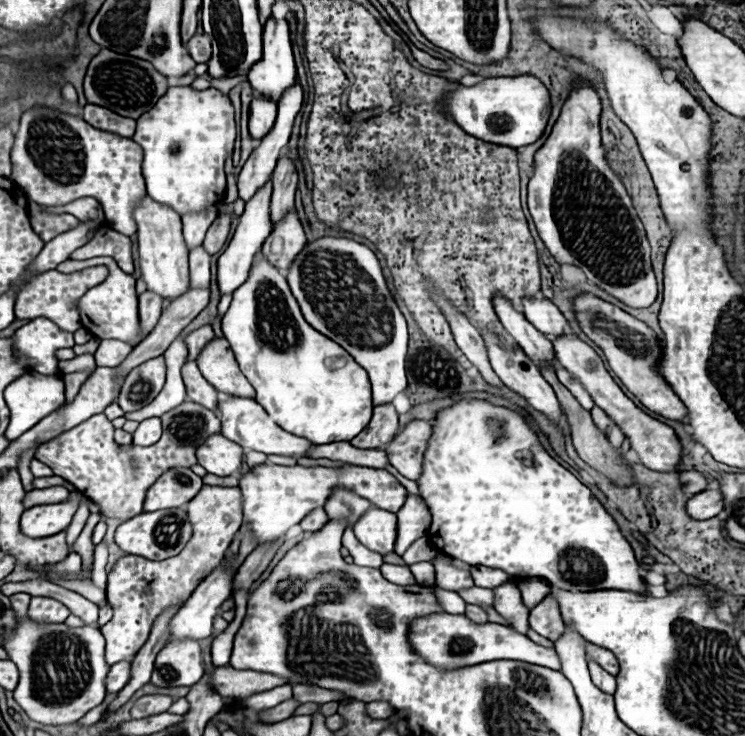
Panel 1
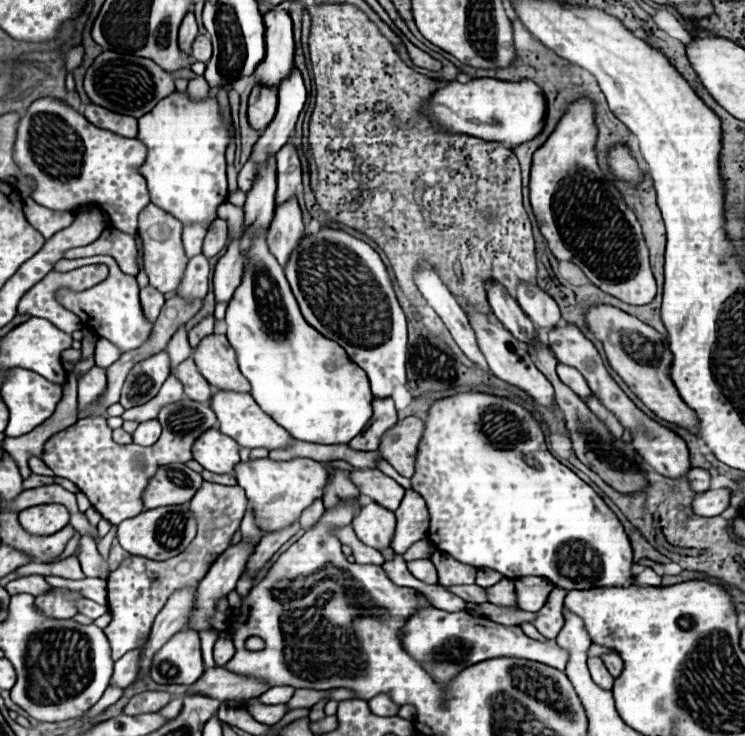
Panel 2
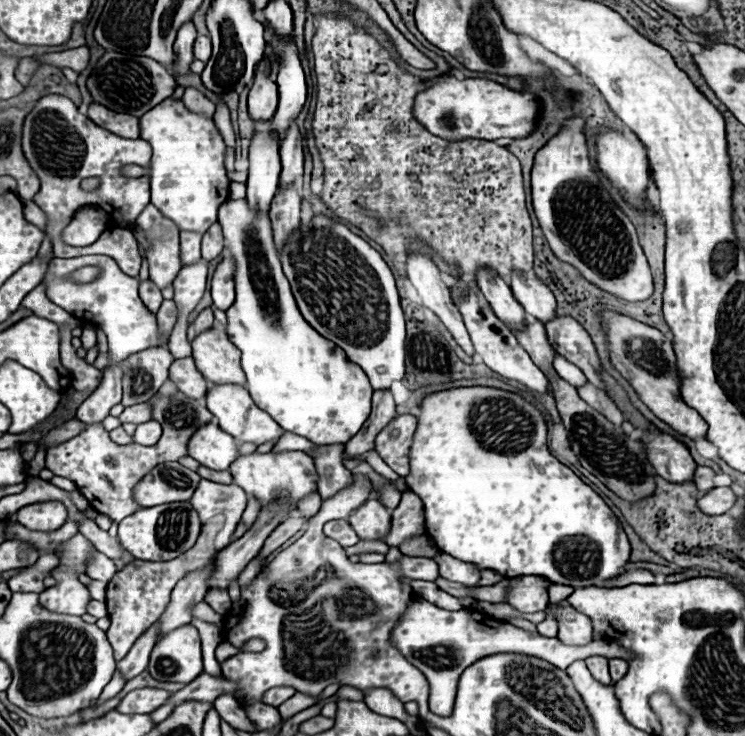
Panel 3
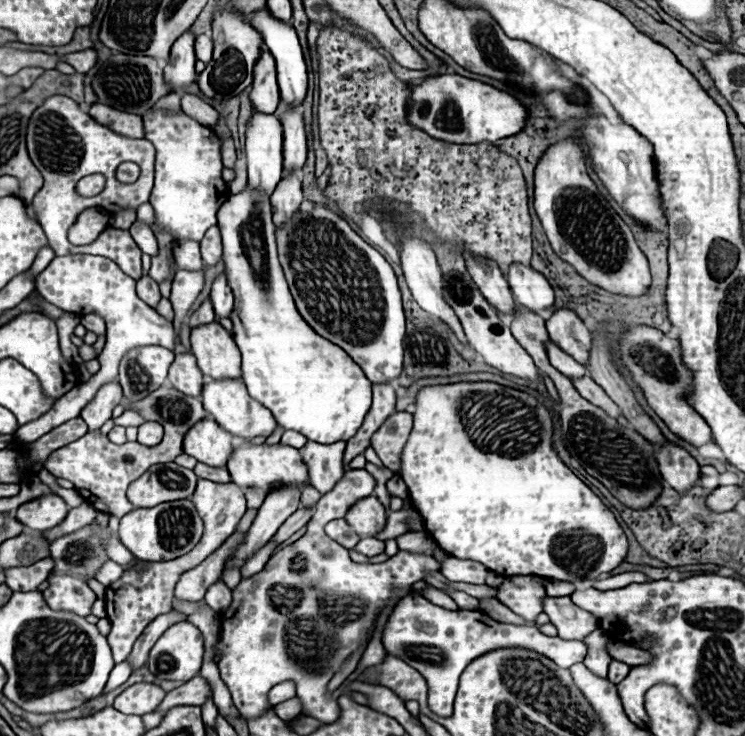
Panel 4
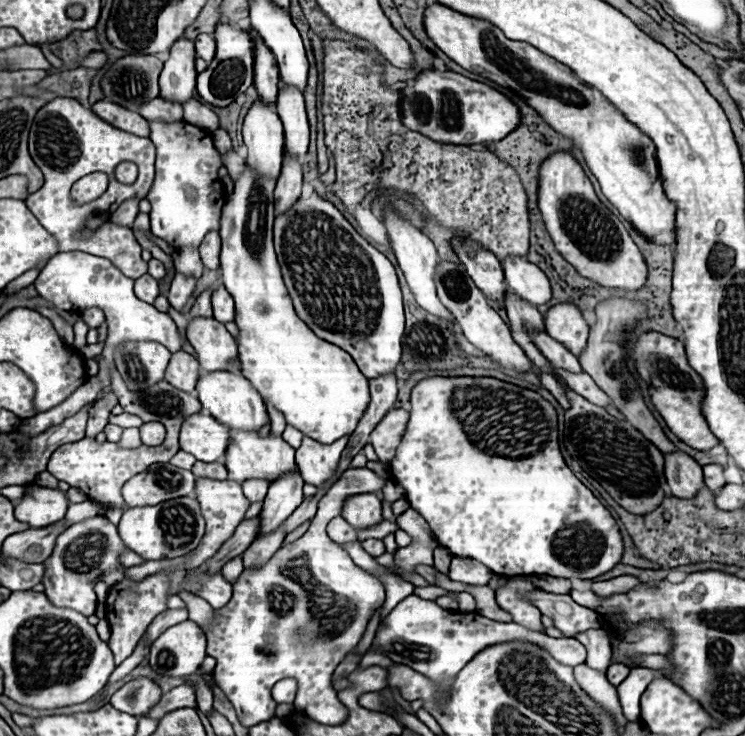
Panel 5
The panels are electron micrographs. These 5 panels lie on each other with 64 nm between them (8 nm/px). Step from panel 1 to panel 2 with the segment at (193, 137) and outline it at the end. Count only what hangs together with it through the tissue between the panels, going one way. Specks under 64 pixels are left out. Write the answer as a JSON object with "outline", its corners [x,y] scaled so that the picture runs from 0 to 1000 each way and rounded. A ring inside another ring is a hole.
{"outline":[[[282,122],[279,136],[274,139],[258,139],[250,125],[231,125],[223,136],[212,139],[212,147],[185,163],[185,190],[199,198],[196,223],[191,223],[185,234],[199,242],[204,277],[231,291],[244,304],[282,304],[285,299],[290,299],[290,283],[306,269],[301,207],[309,193],[309,182],[293,155],[290,122]]]}

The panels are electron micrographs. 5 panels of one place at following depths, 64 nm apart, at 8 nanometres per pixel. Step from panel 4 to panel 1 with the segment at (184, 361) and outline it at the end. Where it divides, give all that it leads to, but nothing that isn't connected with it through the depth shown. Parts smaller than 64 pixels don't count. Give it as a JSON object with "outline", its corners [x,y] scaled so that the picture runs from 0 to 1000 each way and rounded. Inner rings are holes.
{"outline":[[[250,492],[244,497],[244,514],[247,514],[247,522],[250,522],[250,535],[252,535],[252,543],[263,546],[263,549],[271,549],[282,557],[290,557],[290,549],[293,549],[293,533],[274,516],[274,511],[266,505],[266,497],[263,492]]]}

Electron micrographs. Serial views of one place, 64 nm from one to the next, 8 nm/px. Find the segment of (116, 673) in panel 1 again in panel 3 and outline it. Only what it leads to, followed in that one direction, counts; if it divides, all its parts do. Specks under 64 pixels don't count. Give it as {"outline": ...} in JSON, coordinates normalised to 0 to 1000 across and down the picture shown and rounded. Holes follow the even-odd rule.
{"outline":[[[204,848],[183,872],[180,878],[174,880],[174,886],[158,899],[158,910],[169,918],[169,924],[185,918],[188,913],[196,910],[199,905],[199,891],[209,875],[209,867],[215,861],[215,848]]]}

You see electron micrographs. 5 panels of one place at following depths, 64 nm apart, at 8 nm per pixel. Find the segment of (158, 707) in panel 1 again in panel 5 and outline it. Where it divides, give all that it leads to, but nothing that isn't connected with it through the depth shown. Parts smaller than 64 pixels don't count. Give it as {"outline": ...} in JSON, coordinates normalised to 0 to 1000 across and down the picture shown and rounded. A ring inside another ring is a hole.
{"outline":[[[183,921],[169,927],[161,938],[156,938],[148,948],[148,957],[156,965],[164,965],[169,970],[191,973],[196,970],[217,946],[215,932],[201,921]]]}

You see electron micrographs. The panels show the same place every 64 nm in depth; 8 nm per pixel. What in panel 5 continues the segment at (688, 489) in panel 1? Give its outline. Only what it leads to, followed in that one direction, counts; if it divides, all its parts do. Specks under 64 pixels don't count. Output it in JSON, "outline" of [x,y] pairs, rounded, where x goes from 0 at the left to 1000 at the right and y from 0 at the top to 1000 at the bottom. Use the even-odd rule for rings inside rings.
{"outline":[[[948,630],[945,633],[945,655],[948,660],[961,668],[966,666],[969,660],[974,660],[974,652],[972,652],[972,636],[966,630]]]}

